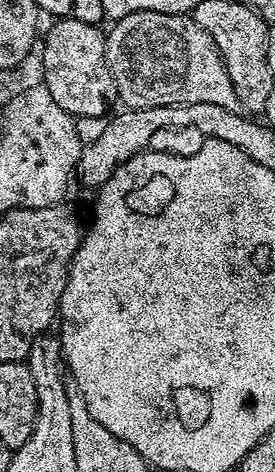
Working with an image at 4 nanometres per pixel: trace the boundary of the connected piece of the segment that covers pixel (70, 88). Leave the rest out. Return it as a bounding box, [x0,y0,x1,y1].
[42,17,117,119]

